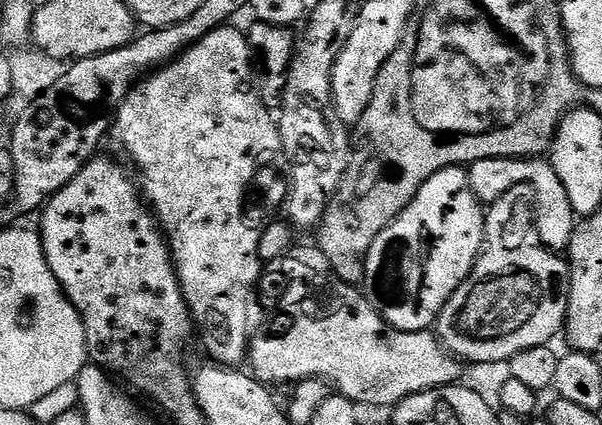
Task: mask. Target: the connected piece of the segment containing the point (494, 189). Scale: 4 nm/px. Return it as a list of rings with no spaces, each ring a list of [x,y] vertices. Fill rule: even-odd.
[[[490,158],[471,163],[467,170],[467,179],[471,190],[479,198],[480,203],[490,204],[505,196],[509,188],[531,186],[535,193],[535,228],[539,238],[549,250],[566,251],[567,245],[577,225],[577,215],[573,212],[573,204],[569,204],[569,196],[565,192],[565,184],[557,180],[557,172],[550,161],[538,158]]]

